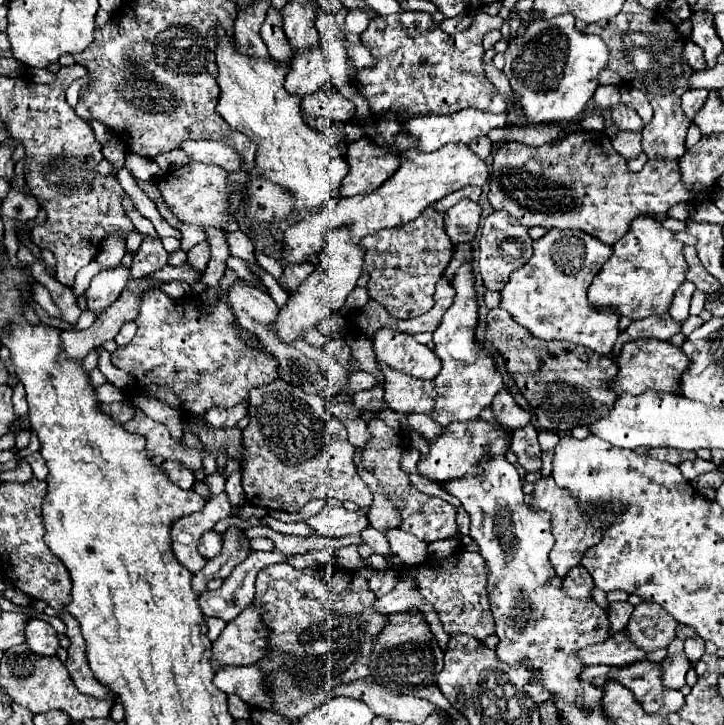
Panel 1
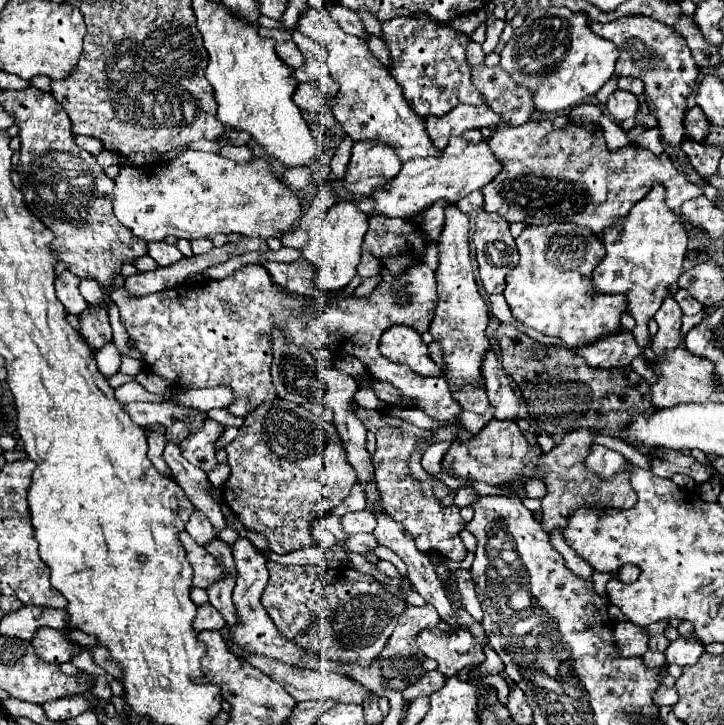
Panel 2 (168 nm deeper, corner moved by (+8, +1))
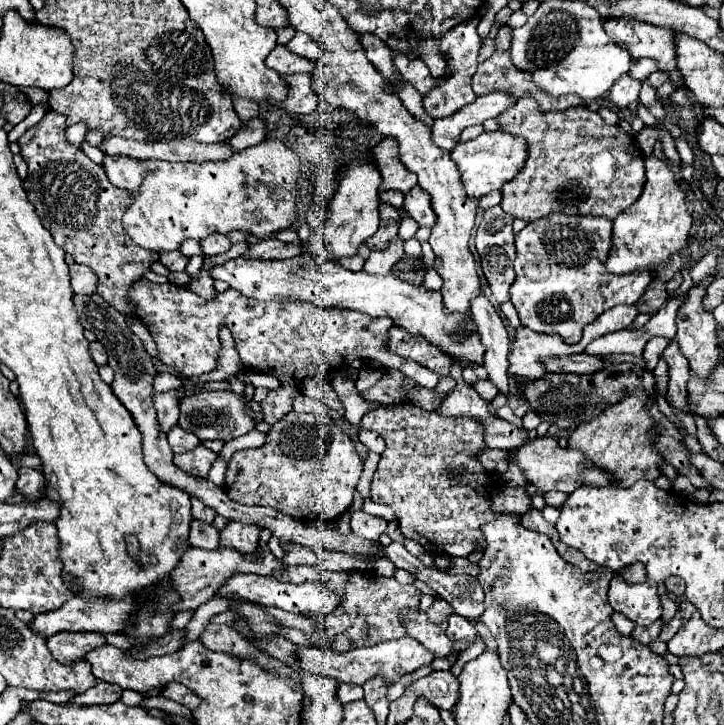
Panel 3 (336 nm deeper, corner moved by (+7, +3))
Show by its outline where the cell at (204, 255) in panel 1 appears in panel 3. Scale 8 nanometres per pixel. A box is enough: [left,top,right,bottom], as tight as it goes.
[201,234,231,256]

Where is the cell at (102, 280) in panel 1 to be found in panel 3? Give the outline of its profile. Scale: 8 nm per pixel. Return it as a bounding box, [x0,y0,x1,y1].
[89,342,107,366]

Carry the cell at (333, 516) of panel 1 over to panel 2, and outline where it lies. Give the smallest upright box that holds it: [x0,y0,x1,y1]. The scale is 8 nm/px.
[340,510,376,534]

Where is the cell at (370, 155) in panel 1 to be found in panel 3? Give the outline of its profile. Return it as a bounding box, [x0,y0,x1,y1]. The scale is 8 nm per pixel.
[371,138,417,194]

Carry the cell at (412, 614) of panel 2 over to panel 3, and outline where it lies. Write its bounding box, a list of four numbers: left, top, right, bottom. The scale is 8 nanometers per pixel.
[427,600,453,630]

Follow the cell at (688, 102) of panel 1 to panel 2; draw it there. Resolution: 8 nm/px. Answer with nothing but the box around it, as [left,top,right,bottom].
[684,106,708,142]

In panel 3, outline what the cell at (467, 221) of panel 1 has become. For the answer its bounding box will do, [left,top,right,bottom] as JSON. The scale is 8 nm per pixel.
[403,186,435,228]

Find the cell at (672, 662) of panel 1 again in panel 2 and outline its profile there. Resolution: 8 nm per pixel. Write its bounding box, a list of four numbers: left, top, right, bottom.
[664,638,704,668]

